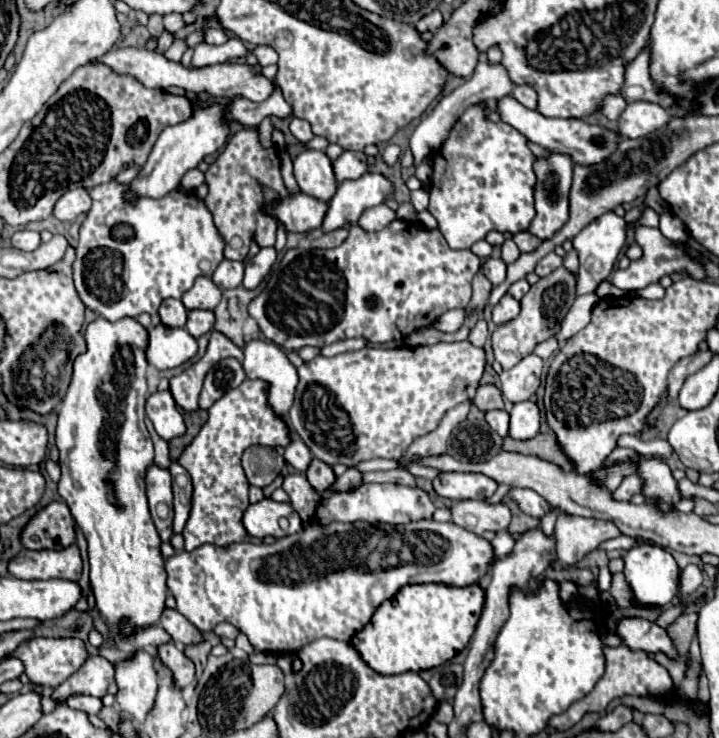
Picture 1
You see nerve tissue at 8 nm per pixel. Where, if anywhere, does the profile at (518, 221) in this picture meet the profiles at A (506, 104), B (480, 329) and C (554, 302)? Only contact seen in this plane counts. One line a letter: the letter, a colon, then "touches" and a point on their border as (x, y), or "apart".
A: touches (515, 129)
B: apart
C: apart

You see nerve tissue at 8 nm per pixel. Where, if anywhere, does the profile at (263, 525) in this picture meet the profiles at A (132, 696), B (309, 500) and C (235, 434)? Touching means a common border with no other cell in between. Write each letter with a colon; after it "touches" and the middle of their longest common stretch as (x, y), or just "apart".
A: apart
B: touches (296, 512)
C: touches (242, 520)

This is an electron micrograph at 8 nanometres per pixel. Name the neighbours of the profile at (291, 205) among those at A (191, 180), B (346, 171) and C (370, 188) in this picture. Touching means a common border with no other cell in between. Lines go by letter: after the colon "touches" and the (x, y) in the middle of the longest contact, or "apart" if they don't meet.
A: apart
B: apart
C: touches (324, 216)

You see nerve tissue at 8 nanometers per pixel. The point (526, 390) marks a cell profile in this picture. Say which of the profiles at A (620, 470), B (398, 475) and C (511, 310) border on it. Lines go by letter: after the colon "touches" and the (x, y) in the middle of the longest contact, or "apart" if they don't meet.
A: apart
B: apart
C: apart

